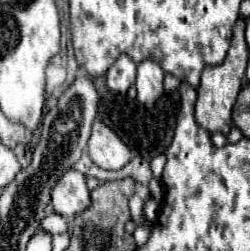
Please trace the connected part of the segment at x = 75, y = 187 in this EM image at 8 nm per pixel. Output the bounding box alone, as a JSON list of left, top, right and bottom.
[51,170,89,218]

